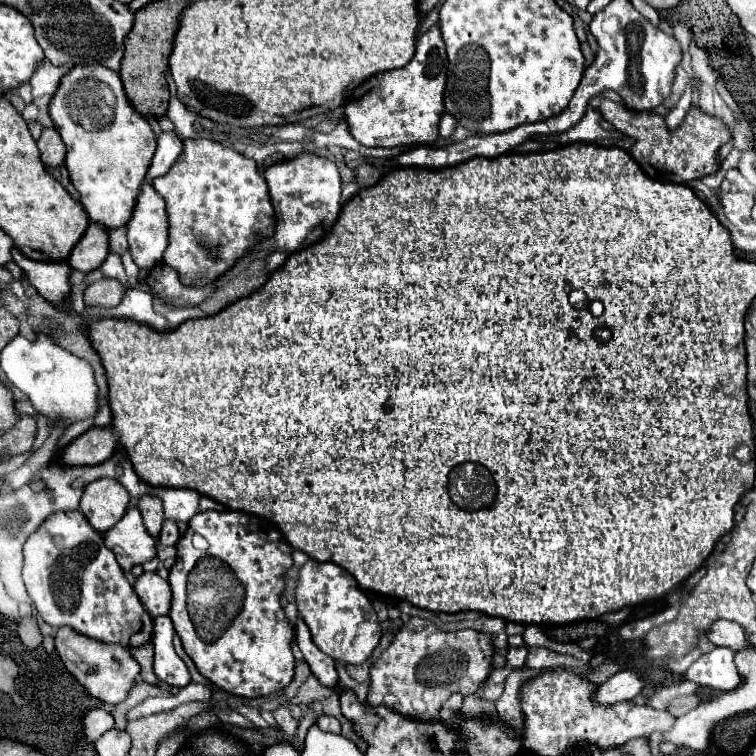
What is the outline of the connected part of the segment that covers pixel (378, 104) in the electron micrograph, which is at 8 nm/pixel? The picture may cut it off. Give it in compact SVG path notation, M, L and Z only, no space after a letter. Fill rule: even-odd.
M432 26L416 40L414 58L398 70L382 72L360 84L348 98L344 112L350 134L364 146L416 146L438 138L438 120L444 112L442 92L446 86L446 48L440 28Z

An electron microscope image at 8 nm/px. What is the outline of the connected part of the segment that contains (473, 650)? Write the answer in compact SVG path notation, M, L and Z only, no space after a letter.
M410 618L392 644L384 650L384 654L370 666L370 692L368 692L368 704L372 708L384 706L398 714L404 714L404 718L420 720L420 722L440 722L440 708L444 702L458 690L462 696L474 694L478 686L486 680L490 674L490 656L492 656L492 642L486 634L480 634L470 628L452 630L448 626L436 626L434 622L426 618Z

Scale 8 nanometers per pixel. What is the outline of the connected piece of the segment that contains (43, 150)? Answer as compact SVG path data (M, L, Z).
M44 128L42 130L42 136L38 140L38 148L40 148L40 158L46 166L58 168L58 166L64 164L66 148L64 148L64 142L54 128Z

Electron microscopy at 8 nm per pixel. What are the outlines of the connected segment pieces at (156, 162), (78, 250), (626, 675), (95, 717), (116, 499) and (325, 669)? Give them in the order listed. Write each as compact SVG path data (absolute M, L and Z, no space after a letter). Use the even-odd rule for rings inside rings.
M162 132L158 138L158 150L152 158L150 170L146 174L146 182L152 184L154 178L166 174L170 170L170 166L176 162L176 158L182 152L182 140L176 136L176 132Z
M90 224L86 234L72 250L68 264L80 272L92 272L102 266L108 256L108 234L100 224Z
M620 670L612 678L608 678L604 684L598 686L598 690L592 696L592 702L612 706L616 702L632 700L636 698L644 688L644 680L634 670Z
M98 708L98 710L90 710L86 716L84 716L84 738L86 742L94 744L104 732L108 732L108 728L114 728L114 720L112 716Z
M110 478L96 480L88 484L80 500L80 512L86 516L88 524L98 532L110 530L126 512L130 502L128 492Z
M298 620L298 626L296 626L296 640L298 640L298 646L312 670L312 674L324 684L324 686L332 686L338 690L338 676L336 676L336 664L330 656L326 656L322 650L318 650L318 646L314 644L312 636L310 636L310 630L308 626L304 624L304 620Z

